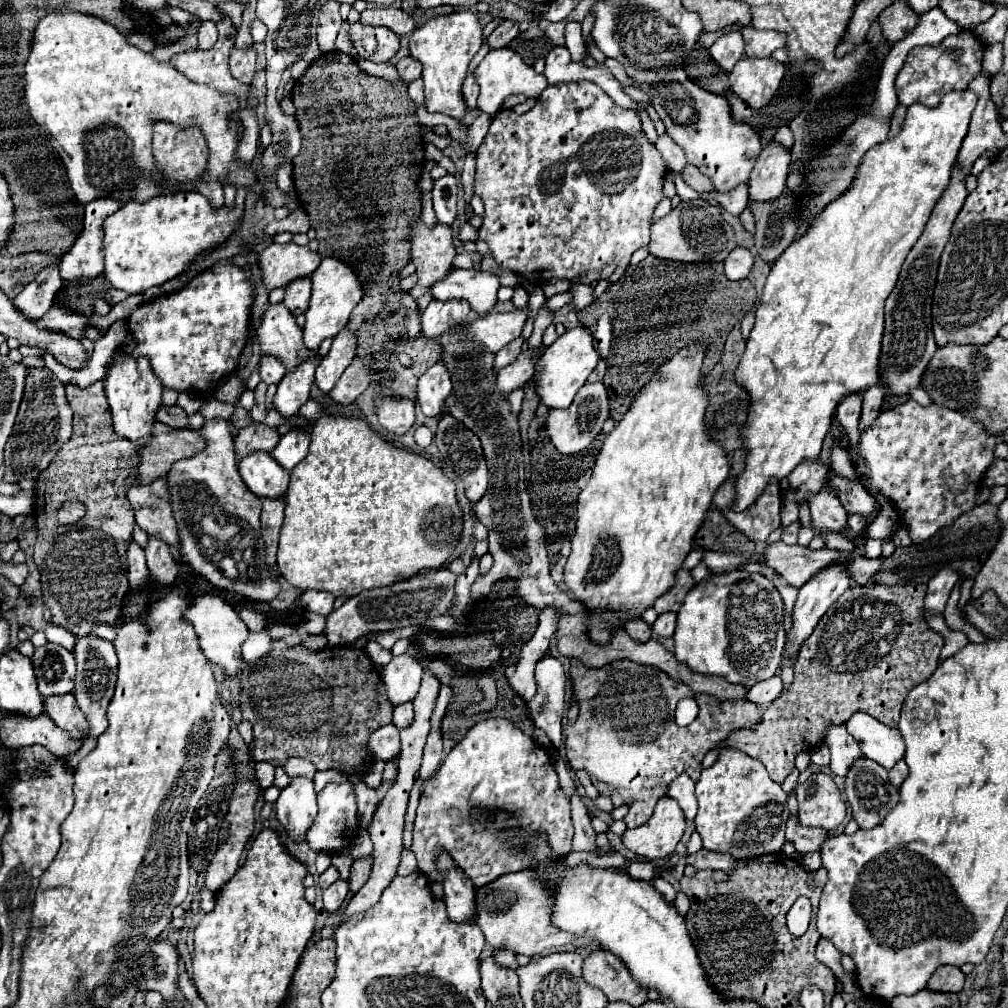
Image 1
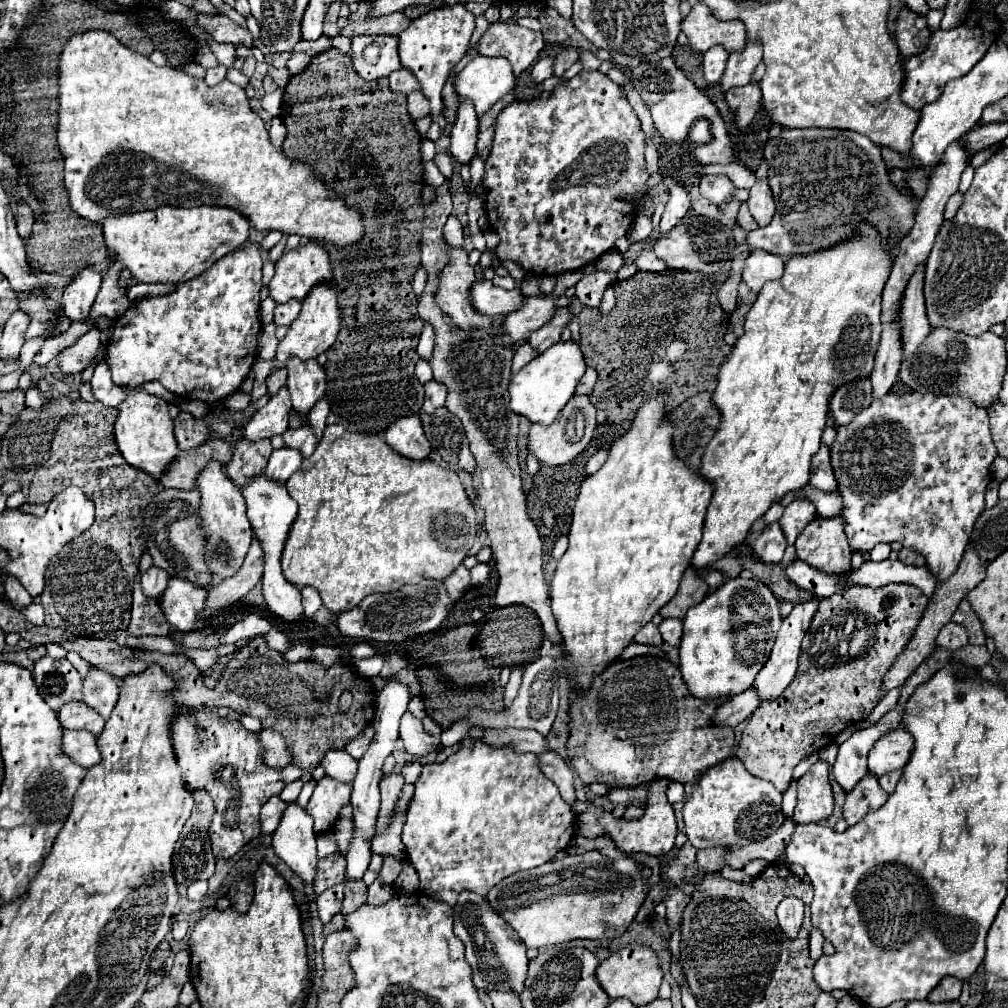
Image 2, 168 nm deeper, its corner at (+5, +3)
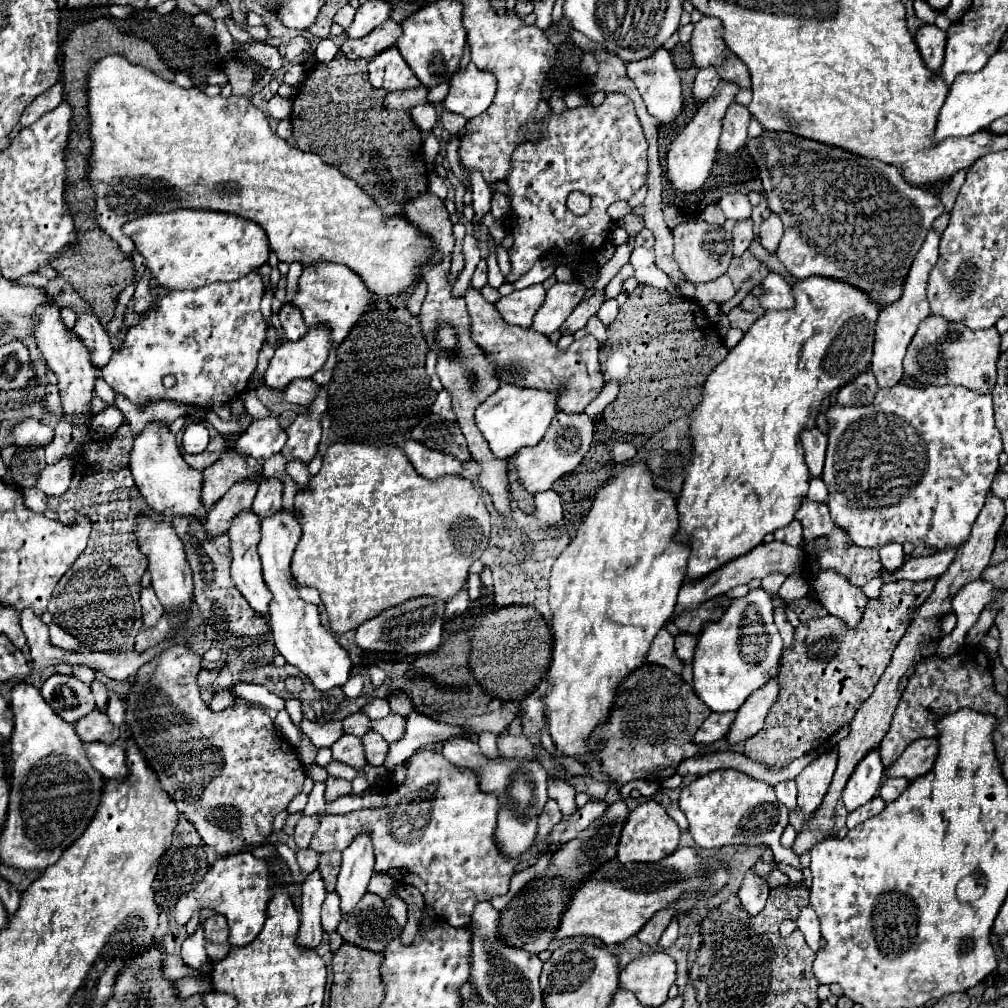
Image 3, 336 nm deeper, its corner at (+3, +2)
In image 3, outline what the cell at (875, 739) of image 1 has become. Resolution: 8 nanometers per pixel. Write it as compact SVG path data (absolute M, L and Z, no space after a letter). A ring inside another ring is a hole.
M916 739L888 769L886 777L904 777L912 781L932 769L936 753L938 753L938 739Z

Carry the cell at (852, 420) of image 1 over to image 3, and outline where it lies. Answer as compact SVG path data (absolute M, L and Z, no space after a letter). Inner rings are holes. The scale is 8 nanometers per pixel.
M864 371L862 375L858 375L852 383L848 383L846 387L842 387L836 395L836 401L842 405L868 405L874 399L878 385L876 379L872 375L872 371Z

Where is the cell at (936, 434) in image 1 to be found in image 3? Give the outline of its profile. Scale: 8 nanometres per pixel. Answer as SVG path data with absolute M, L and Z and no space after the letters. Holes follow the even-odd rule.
M896 383L894 387L888 389L878 389L876 397L870 405L866 407L844 407L840 403L834 403L826 411L828 419L828 449L826 449L826 461L824 461L824 471L822 471L822 481L828 485L828 509L834 525L838 525L842 531L846 531L848 541L856 547L872 547L880 549L882 545L888 543L926 543L936 547L938 551L944 549L958 549L970 535L972 525L978 517L978 513L984 507L986 493L990 491L990 485L998 473L998 455L1002 453L1002 439L1000 431L994 425L994 409L992 409L992 395L980 395L964 387L954 387L954 385L944 385L944 387L910 387L906 383Z

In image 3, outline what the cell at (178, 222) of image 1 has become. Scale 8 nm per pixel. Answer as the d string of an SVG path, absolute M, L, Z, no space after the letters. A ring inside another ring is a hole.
M184 209L148 215L126 223L124 233L134 239L152 275L166 289L196 289L216 281L236 281L262 267L270 253L268 237L258 223L222 211Z

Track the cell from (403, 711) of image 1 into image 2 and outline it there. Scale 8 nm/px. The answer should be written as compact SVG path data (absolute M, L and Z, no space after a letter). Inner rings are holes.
M404 712L400 720L400 738L404 742L404 748L414 756L428 754L436 746L440 746L440 738L426 734L422 722L412 712Z

